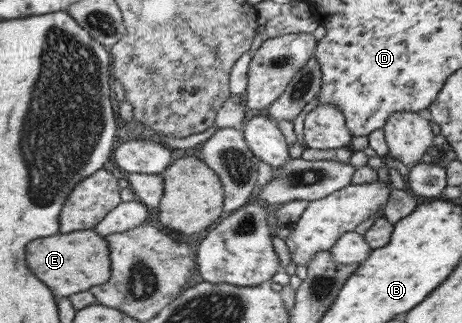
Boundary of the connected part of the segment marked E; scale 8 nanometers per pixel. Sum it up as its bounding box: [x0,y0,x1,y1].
[27,230,110,297]

